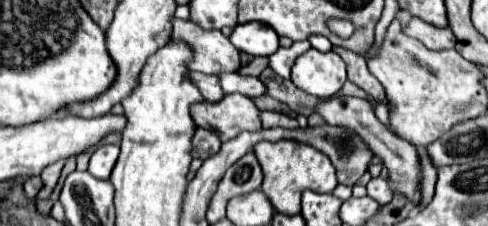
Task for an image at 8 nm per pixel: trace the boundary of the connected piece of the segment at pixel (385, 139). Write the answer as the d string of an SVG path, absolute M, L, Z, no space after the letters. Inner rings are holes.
M333 96L329 100L321 100L315 108L315 112L319 116L323 116L323 120L327 124L335 124L335 126L345 126L351 130L357 130L357 134L361 134L361 138L365 138L365 142L369 142L369 148L373 150L373 154L377 154L383 164L389 170L389 180L393 182L393 188L403 194L405 198L409 198L411 202L419 204L421 202L421 158L419 152L413 144L397 138L389 128L385 128L377 116L375 116L375 106L371 104L371 100L365 98L353 98L353 96Z

